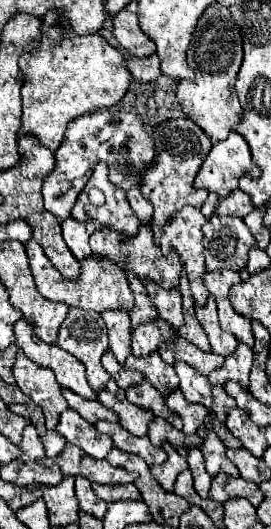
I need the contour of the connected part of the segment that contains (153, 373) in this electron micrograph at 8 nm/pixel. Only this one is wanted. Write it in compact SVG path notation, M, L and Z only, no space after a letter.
M157 352L151 354L149 358L135 358L131 354L127 358L127 362L125 362L125 368L141 372L149 380L149 384L155 390L159 390L163 396L169 396L169 392L173 392L173 390L179 388L175 368L169 366L169 364L165 364Z

